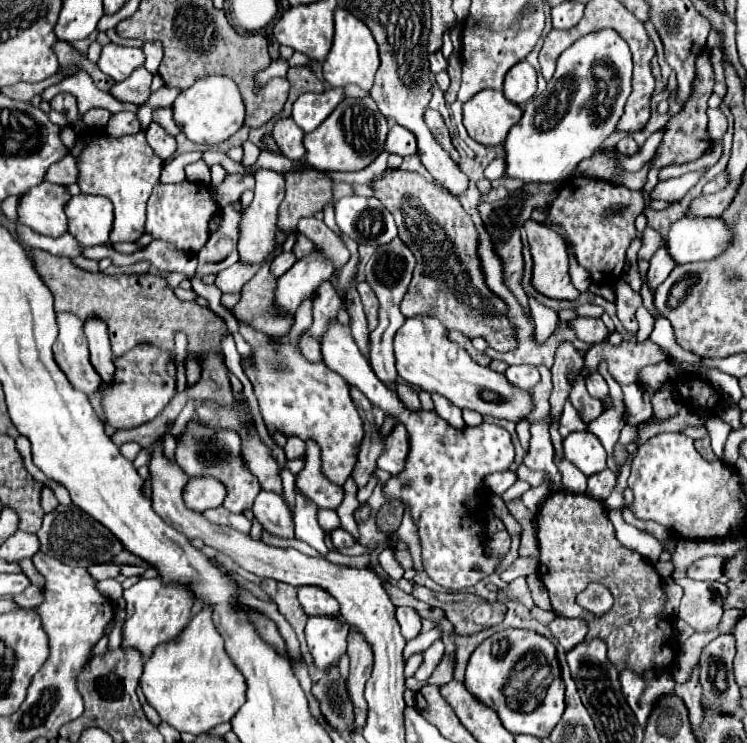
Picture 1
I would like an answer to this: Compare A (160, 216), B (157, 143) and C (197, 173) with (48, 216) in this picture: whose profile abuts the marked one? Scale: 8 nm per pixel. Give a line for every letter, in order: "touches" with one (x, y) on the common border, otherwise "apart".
A: apart
B: apart
C: apart

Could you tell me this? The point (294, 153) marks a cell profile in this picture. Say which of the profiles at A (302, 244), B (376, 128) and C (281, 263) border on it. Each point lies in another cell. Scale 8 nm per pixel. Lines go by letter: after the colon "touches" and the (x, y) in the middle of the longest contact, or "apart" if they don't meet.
A: apart
B: touches (304, 146)
C: apart

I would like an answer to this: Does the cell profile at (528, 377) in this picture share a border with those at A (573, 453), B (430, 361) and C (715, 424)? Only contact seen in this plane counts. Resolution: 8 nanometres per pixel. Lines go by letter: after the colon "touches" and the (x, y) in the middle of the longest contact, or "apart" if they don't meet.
A: apart
B: touches (514, 384)
C: apart

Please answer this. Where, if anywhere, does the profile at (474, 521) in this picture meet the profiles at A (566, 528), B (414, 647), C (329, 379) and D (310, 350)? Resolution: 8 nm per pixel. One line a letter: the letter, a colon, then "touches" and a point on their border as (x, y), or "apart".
A: apart
B: apart
C: touches (336, 372)
D: touches (320, 352)

